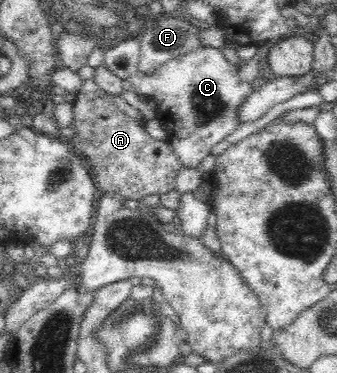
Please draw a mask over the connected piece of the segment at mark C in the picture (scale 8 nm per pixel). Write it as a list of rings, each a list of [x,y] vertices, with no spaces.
[[[216,47],[196,49],[187,55],[169,60],[159,66],[153,74],[140,74],[130,76],[123,82],[123,90],[146,96],[156,103],[156,116],[159,123],[167,132],[167,142],[177,154],[180,162],[186,168],[196,168],[208,155],[212,146],[222,142],[230,136],[240,124],[244,122],[239,117],[239,112],[246,100],[256,92],[260,82],[246,82],[239,76],[240,68],[226,59],[224,53]]]

